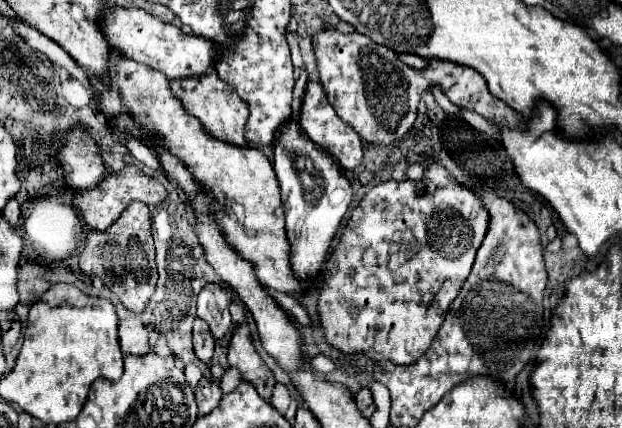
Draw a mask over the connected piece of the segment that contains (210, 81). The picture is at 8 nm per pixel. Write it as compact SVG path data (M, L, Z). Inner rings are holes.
M209 72L205 76L177 78L177 80L171 80L169 84L171 84L173 94L183 102L183 108L191 116L199 118L205 124L205 128L209 130L211 136L215 136L217 140L229 142L229 144L237 144L237 146L245 144L243 128L247 124L247 114L249 114L247 108L245 108L245 102L215 72Z

